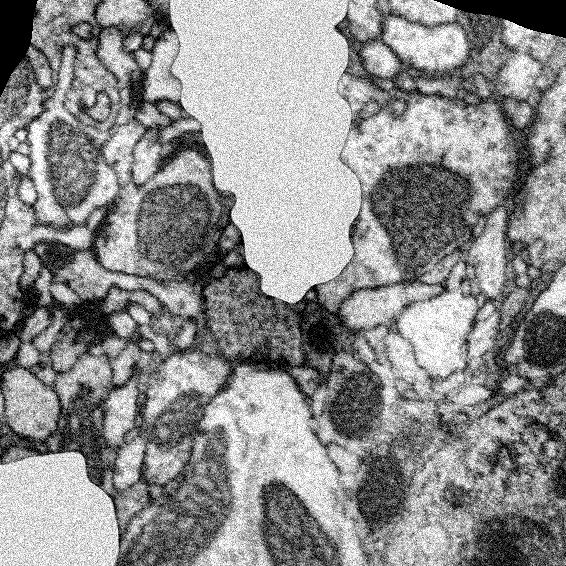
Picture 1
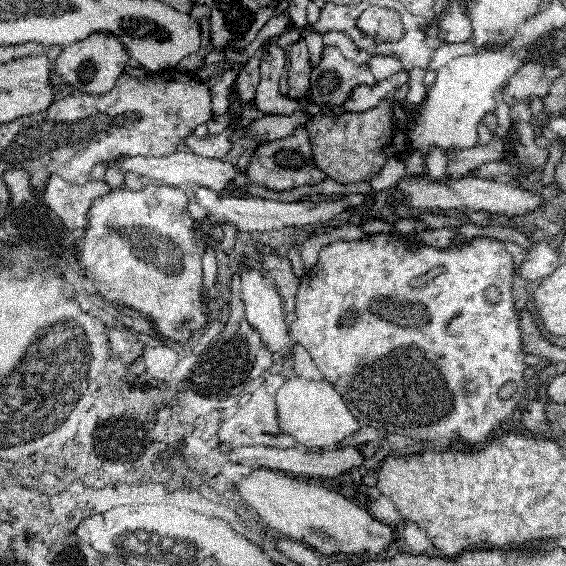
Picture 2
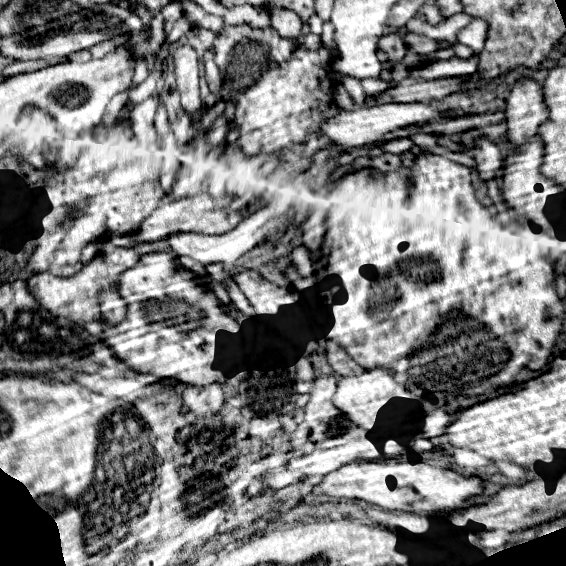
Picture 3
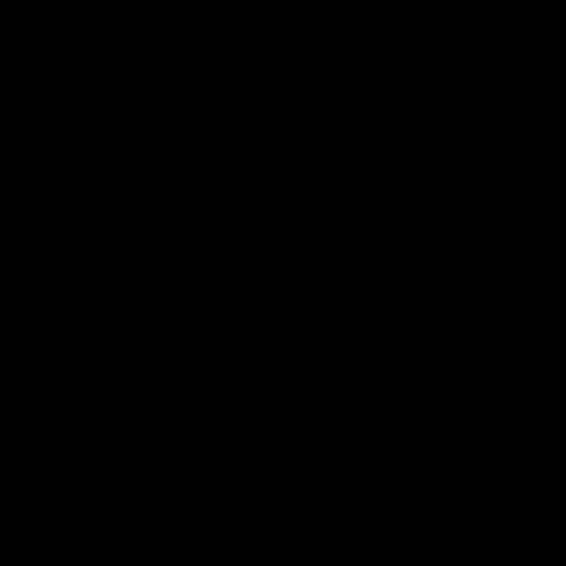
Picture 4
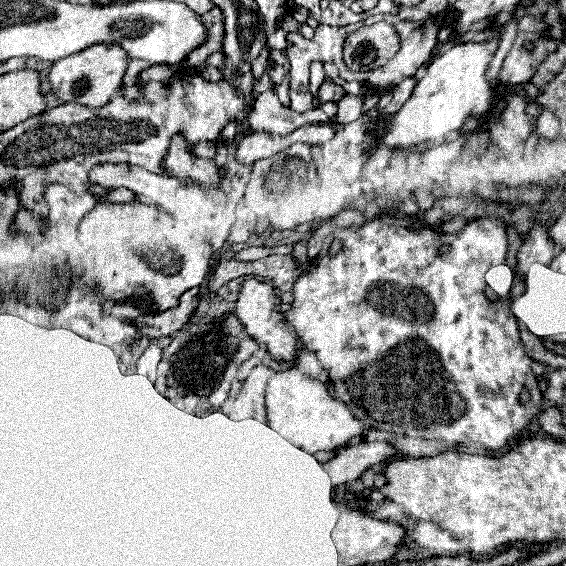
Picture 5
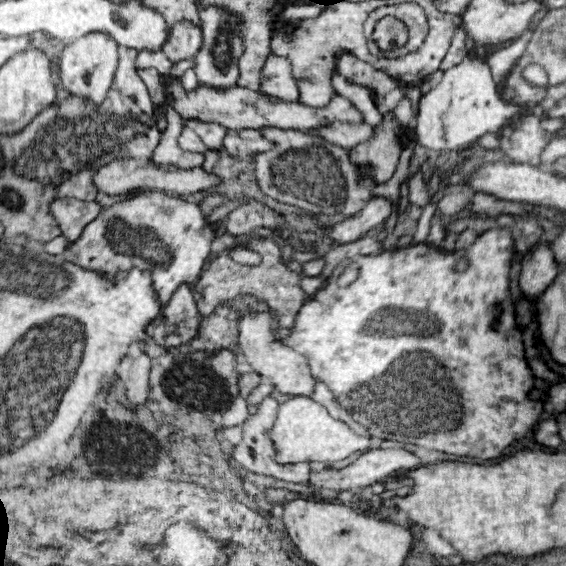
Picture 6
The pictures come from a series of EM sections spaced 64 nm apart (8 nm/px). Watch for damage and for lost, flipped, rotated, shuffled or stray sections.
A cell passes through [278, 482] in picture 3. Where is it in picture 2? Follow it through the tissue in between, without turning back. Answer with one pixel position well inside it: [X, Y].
[323, 465]

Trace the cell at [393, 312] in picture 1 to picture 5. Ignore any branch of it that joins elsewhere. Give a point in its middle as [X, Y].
[257, 305]

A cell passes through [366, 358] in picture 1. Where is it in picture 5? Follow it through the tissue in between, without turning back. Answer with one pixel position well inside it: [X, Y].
[200, 361]

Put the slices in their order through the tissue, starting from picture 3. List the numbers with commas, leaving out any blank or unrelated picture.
3, 2, 5, 6, 1

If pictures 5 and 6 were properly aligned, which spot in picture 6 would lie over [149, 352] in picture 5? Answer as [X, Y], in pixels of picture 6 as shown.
[142, 352]

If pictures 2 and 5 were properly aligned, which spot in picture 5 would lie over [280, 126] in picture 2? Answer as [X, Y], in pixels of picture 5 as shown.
[280, 141]

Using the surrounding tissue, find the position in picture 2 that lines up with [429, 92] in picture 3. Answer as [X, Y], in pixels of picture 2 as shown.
[512, 176]

